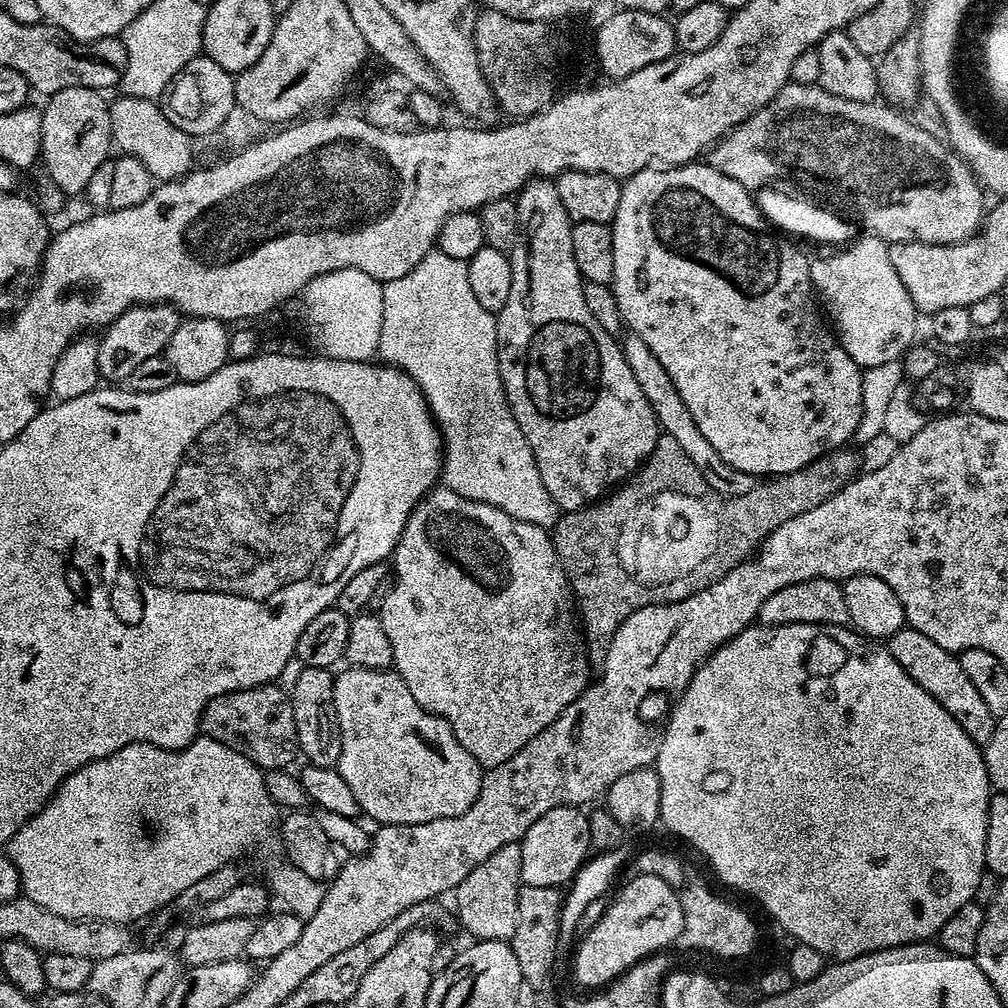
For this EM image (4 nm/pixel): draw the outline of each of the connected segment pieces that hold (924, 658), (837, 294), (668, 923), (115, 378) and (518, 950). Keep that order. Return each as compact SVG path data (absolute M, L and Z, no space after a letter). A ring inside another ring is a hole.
M907 626L899 628L886 642L886 647L894 662L898 662L898 666L902 666L902 670L906 670L906 674L910 674L910 678L914 678L914 682L918 682L918 686L922 686L922 690L926 690L926 694L930 694L930 698L934 698L934 702L938 702L938 706L942 706L942 710L962 726L962 730L966 730L977 746L990 742L996 717L990 714L986 701L978 695L978 690L974 690L970 678L966 678L959 655L942 650L938 642L930 642L926 634Z
M864 234L833 252L836 252L833 256L824 256L821 260L813 259L808 269L815 295L826 309L826 316L834 329L836 339L861 370L875 370L878 366L901 359L917 343L918 313L910 294L906 294L906 286L902 286L902 278L898 278L894 266L890 266L888 244L876 236Z
M640 875L629 881L617 894L616 901L607 905L597 924L575 945L576 980L582 987L592 988L588 990L603 989L641 960L663 953L667 944L681 939L684 915L678 892L661 878Z
M140 304L123 312L114 323L103 329L99 337L98 370L101 377L108 382L126 382L136 367L146 362L146 358L154 358L167 349L181 319L181 313L171 304Z
M524 884L518 894L518 926L514 926L510 943L514 950L514 958L518 958L518 970L522 970L524 984L534 988L533 990L545 987L544 983L556 964L561 903L560 888Z

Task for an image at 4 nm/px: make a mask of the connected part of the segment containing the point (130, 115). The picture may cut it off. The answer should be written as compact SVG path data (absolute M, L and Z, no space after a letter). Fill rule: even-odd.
M125 95L118 98L111 101L109 108L113 143L123 155L138 158L158 182L181 179L193 171L196 164L193 137L170 122L157 101Z

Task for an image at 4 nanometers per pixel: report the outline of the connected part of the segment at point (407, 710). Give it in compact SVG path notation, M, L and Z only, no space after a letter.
M345 669L335 673L334 682L334 706L342 734L338 770L358 798L361 813L383 826L434 822L470 810L484 772L474 754L454 738L448 723L418 706L395 670Z

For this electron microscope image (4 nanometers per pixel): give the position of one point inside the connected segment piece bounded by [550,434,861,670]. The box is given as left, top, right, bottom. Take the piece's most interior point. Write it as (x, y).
(663, 534)

